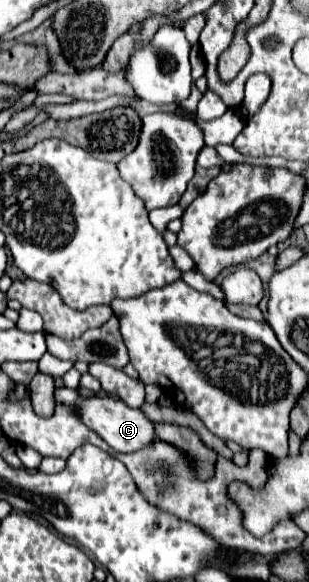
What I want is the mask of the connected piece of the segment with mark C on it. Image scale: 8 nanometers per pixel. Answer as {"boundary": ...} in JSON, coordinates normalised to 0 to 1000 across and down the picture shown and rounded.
{"boundary":[[[204,665],[204,668],[178,672],[178,689],[204,689],[204,692],[223,692],[223,696],[249,699],[256,713],[262,713],[262,723],[275,723],[275,730],[288,737],[301,737],[327,754],[340,754],[340,761],[359,771],[372,771],[385,778],[456,775],[508,754],[502,730],[469,716],[469,710],[456,703],[424,703],[417,696],[385,689],[379,682],[359,682],[359,679],[333,675],[333,679],[307,679],[294,686],[262,686],[243,668]]]}

